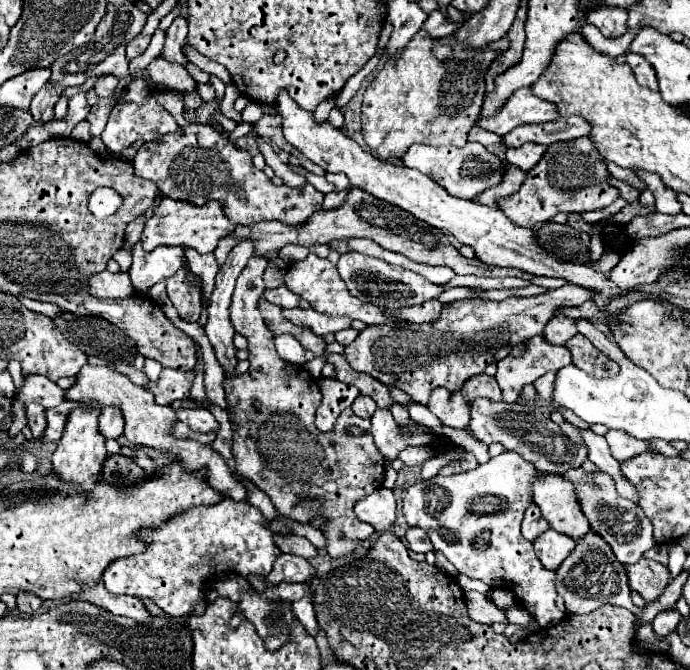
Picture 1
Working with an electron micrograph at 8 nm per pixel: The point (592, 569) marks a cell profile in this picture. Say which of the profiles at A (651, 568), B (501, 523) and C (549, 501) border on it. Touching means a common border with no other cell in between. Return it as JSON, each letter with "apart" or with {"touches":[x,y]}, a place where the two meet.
{"A":{"touches":[627,578]},"B":{"touches":[554,582]},"C":{"touches":[583,535]}}

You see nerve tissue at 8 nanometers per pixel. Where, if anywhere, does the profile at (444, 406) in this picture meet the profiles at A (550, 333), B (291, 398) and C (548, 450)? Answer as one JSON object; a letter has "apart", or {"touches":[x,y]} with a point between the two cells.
{"A":"apart","B":"apart","C":{"touches":[469,415]}}

